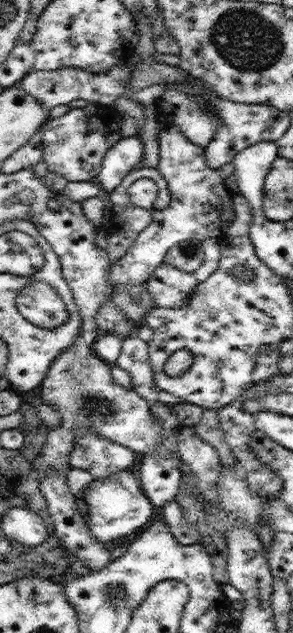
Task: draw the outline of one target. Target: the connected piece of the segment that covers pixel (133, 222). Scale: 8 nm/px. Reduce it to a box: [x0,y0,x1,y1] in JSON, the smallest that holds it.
[106,166,171,264]

